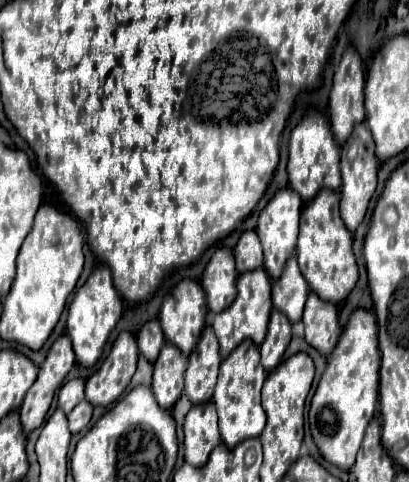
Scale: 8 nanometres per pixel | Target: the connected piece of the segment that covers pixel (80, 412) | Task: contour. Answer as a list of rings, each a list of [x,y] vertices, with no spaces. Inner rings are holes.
[[[87,400],[79,402],[79,404],[73,408],[73,412],[67,416],[71,434],[77,434],[77,432],[81,432],[83,428],[87,428],[91,416],[93,416],[93,406],[91,406]]]

